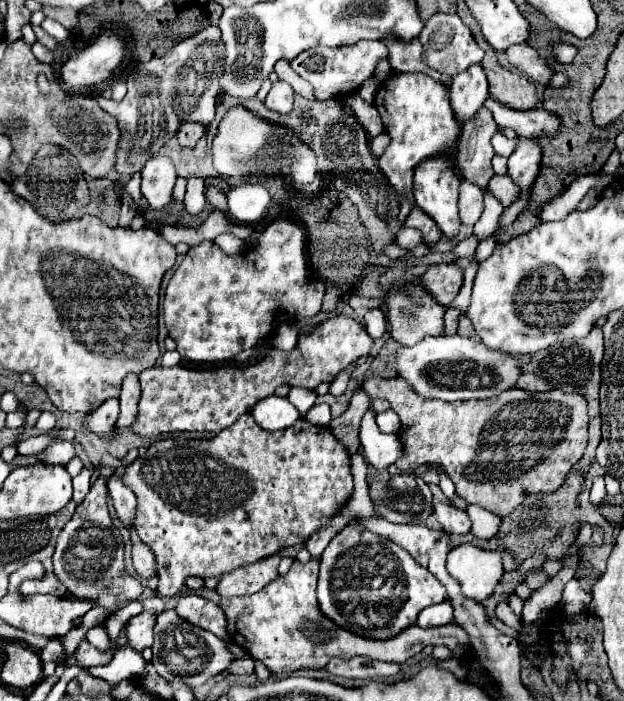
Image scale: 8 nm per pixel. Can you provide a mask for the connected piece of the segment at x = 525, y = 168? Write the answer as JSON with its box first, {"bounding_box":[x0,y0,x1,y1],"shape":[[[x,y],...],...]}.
{"bounding_box":[508,138,540,196],"shape":[[[520,138],[520,144],[508,158],[508,176],[520,190],[520,196],[534,184],[540,172],[540,146],[536,140]]]}

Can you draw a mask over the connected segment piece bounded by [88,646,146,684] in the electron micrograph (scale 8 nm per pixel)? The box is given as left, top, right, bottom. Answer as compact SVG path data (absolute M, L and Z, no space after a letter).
M124 646L120 648L112 662L106 664L106 666L96 666L96 668L88 668L90 674L106 680L108 684L116 684L120 680L126 680L126 678L132 678L132 676L138 676L140 672L146 670L146 660L142 658L142 654L134 652L130 646Z

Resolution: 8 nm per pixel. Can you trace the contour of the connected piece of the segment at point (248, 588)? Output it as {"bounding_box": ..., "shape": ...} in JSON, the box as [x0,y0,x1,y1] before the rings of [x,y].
{"bounding_box":[216,554,280,598],"shape":[[[274,554],[254,564],[248,564],[246,568],[238,568],[238,572],[230,572],[220,578],[216,592],[222,598],[254,594],[278,578],[278,564],[280,564],[280,554]]]}

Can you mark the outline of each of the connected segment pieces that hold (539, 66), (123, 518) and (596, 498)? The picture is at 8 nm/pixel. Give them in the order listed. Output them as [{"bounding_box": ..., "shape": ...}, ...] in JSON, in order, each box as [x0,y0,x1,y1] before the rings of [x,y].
[{"bounding_box":[506,44,552,86],"shape":[[[514,44],[506,50],[506,58],[518,72],[526,74],[536,84],[544,84],[544,86],[548,84],[548,80],[552,76],[552,70],[546,66],[546,62],[530,46]]]},{"bounding_box":[108,480,136,530],"shape":[[[110,480],[108,492],[110,492],[110,498],[114,502],[114,510],[118,514],[118,520],[122,522],[122,526],[132,530],[134,518],[136,518],[136,496],[130,494],[120,480]]]},{"bounding_box":[590,476,606,506],"shape":[[[596,476],[594,484],[592,484],[592,494],[590,494],[590,502],[594,506],[600,506],[604,502],[606,490],[604,490],[604,476]]]}]

